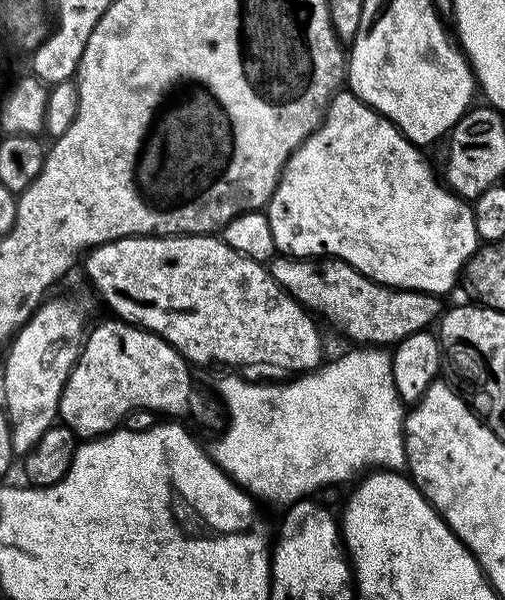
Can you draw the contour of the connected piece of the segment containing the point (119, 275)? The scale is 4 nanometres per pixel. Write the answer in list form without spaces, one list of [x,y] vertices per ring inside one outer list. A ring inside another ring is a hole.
[[[180,234],[177,236],[135,236],[132,238],[121,238],[115,242],[105,242],[102,246],[96,246],[93,250],[89,251],[84,258],[84,266],[86,262],[86,274],[90,277],[90,282],[94,285],[94,290],[99,294],[100,297],[106,301],[106,306],[111,310],[113,317],[115,319],[121,320],[123,322],[129,322],[132,326],[141,326],[143,330],[149,330],[151,334],[159,334],[162,339],[169,344],[169,346],[174,346],[178,351],[182,353],[182,357],[186,359],[187,363],[193,364],[195,367],[206,366],[209,362],[219,362],[222,366],[230,366],[226,368],[242,368],[238,366],[275,366],[278,370],[294,370],[290,372],[313,372],[323,365],[324,357],[322,358],[322,334],[318,331],[318,326],[316,323],[315,315],[309,313],[306,307],[301,306],[299,302],[296,301],[292,295],[287,294],[283,290],[282,285],[277,282],[272,275],[270,275],[269,269],[259,259],[250,258],[247,254],[242,254],[236,248],[232,248],[227,244],[227,242],[222,241],[221,237],[211,236],[208,234]]]

